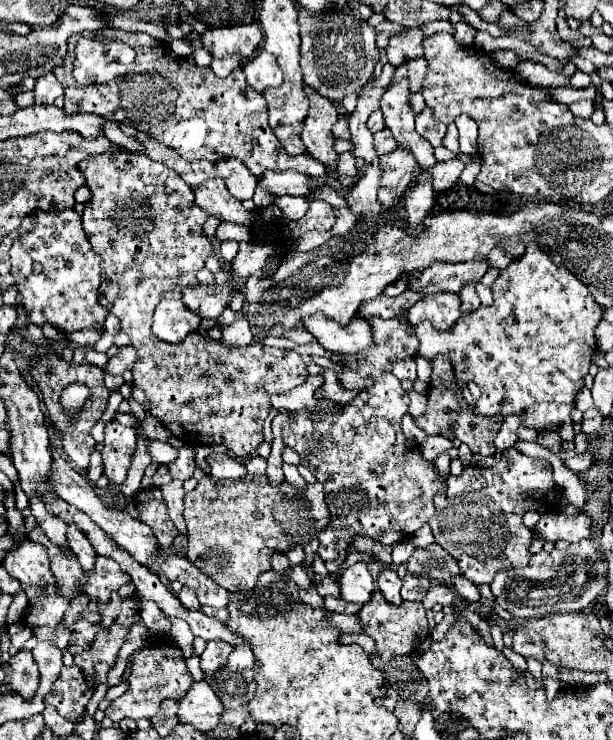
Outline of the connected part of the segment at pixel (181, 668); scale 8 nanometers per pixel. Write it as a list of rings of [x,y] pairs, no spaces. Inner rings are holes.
[[[155,645],[155,647],[141,649],[139,653],[133,655],[133,667],[131,667],[127,691],[107,707],[105,715],[113,723],[125,717],[151,719],[159,711],[159,705],[163,699],[181,699],[185,697],[191,685],[193,685],[193,679],[185,669],[185,659],[181,651],[175,645]]]

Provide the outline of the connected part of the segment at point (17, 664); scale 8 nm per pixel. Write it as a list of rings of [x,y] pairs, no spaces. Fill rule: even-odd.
[[[19,651],[15,657],[11,657],[9,663],[13,669],[9,675],[11,689],[19,693],[23,699],[31,697],[35,693],[35,685],[39,685],[39,669],[31,651]]]

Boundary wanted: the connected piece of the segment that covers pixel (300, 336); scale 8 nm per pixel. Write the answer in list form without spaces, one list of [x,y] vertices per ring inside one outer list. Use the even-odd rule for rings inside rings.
[[[303,329],[287,331],[287,333],[283,333],[283,337],[285,337],[285,339],[291,339],[291,341],[293,341],[293,343],[297,343],[297,345],[305,345],[305,343],[313,341],[313,337],[311,337],[307,331],[303,331]]]

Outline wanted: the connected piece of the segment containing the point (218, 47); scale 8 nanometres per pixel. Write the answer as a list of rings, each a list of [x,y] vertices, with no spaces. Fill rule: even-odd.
[[[257,23],[235,25],[235,27],[215,27],[207,31],[201,37],[201,41],[209,53],[213,47],[213,57],[231,57],[231,55],[253,57],[259,43],[263,41],[263,33]]]

